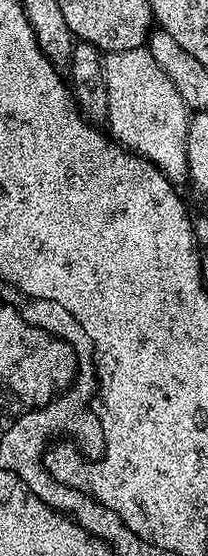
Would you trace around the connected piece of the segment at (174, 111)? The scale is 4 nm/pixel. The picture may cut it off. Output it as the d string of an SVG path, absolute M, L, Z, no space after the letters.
M146 48L108 54L103 59L103 67L109 92L106 126L111 137L125 150L139 154L158 169L168 166L172 170L172 118L187 118L190 111L182 96L178 96L178 88L170 84L170 76L158 68Z

